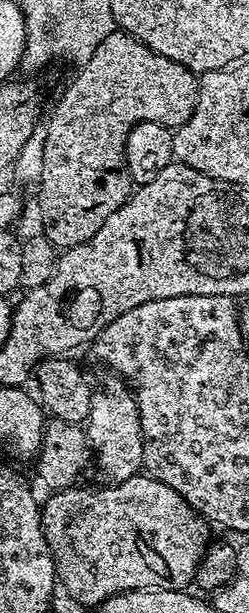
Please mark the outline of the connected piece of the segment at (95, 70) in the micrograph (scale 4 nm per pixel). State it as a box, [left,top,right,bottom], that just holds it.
[36,30,199,250]

